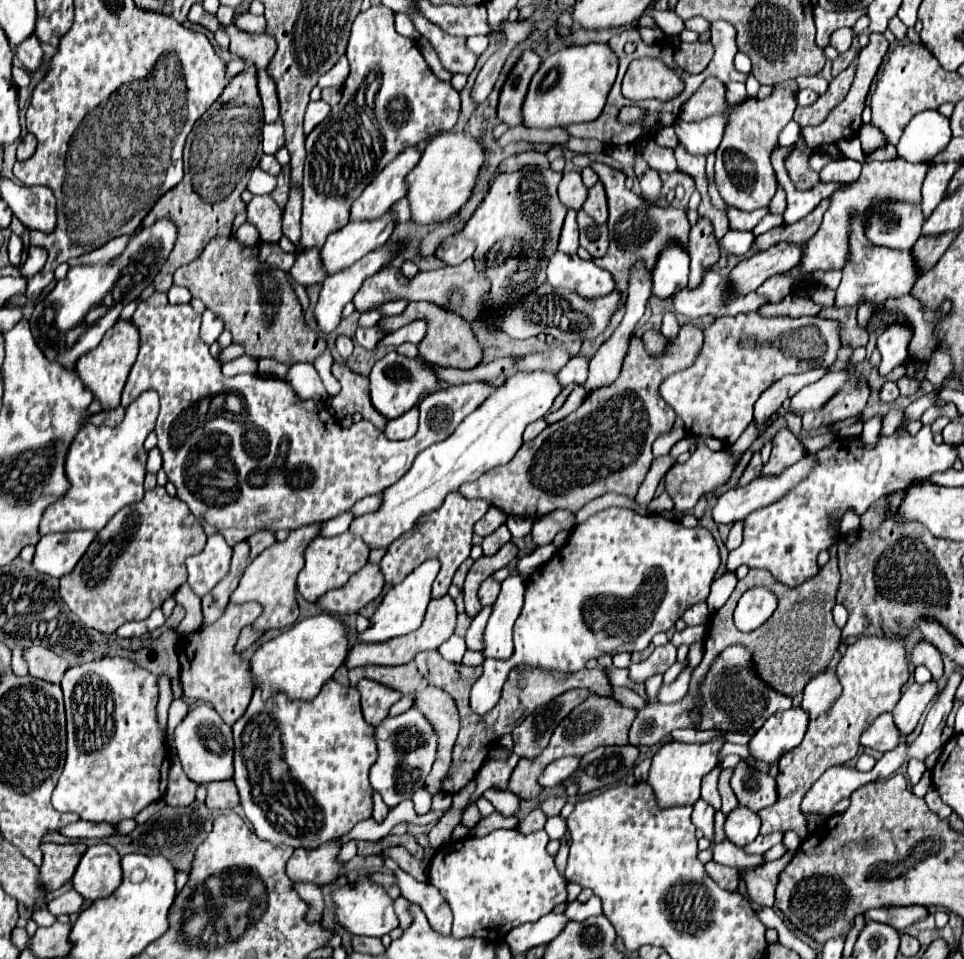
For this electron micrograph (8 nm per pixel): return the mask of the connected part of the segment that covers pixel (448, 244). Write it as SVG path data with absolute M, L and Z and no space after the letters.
M459 234L455 236L449 236L445 238L437 250L435 250L435 256L439 260L443 260L447 266L457 266L461 264L463 260L471 258L475 252L475 242L473 240L467 240L467 238L461 238Z

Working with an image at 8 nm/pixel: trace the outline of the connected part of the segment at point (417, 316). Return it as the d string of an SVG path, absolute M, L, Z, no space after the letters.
M409 302L409 306L405 308L403 314L387 316L379 322L379 326L383 330L391 332L391 330L399 330L401 326L409 324L411 320L425 320L427 322L427 340L423 340L423 344L419 344L419 352L421 352L423 360L437 364L437 366L449 366L449 368L461 368L461 370L471 370L481 364L483 346L475 338L473 328L467 322L459 320L459 316L455 316L451 312L443 312L443 308L435 308L429 302Z

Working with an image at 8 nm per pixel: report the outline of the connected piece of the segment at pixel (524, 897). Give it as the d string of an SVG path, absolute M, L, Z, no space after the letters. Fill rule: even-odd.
M493 830L483 838L463 838L445 844L429 864L429 882L439 888L441 896L453 910L453 936L469 938L479 936L485 940L503 942L503 938L525 922L537 922L541 916L549 914L557 904L567 902L567 880L555 868L553 856L547 854L547 834L545 830L533 832L529 836L517 830Z

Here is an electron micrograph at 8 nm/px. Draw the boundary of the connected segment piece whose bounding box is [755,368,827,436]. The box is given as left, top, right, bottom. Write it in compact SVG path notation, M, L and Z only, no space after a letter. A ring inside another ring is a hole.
M817 368L815 372L791 374L779 382L775 382L771 388L767 388L767 392L763 392L763 396L755 402L755 424L759 428L759 436L767 430L771 416L779 412L779 408L783 406L785 400L793 398L801 388L817 382L825 374L827 374L827 370L823 370L823 368Z

